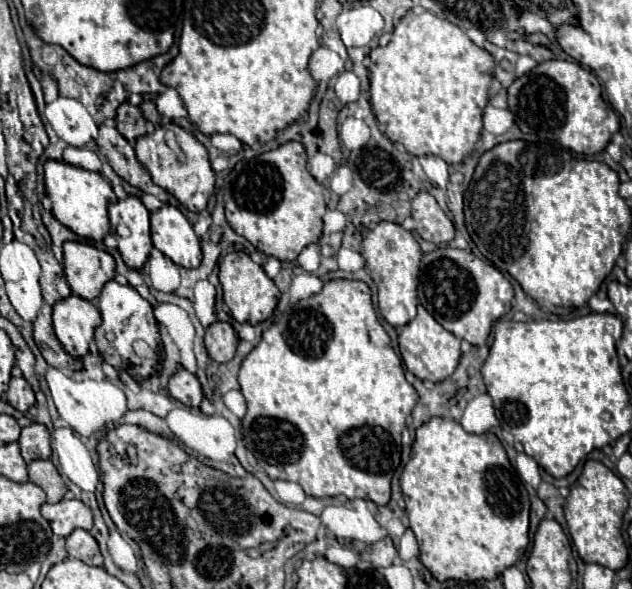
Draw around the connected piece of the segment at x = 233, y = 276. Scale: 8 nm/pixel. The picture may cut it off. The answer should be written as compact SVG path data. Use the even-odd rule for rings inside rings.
M231 252L221 260L219 280L223 286L223 298L225 298L225 304L229 306L231 316L241 324L249 322L255 326L255 324L267 320L273 314L273 310L281 298L281 292L275 286L275 282L245 252Z

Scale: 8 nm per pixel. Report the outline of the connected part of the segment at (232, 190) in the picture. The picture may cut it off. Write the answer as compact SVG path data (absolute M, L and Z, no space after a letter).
M287 142L255 158L245 158L237 162L225 176L223 196L225 196L225 216L231 228L237 234L245 236L257 250L261 250L267 256L275 256L279 260L291 262L299 256L299 252L305 246L317 242L321 236L323 214L327 210L325 194L323 194L323 186L309 174L305 166L305 148L301 142Z

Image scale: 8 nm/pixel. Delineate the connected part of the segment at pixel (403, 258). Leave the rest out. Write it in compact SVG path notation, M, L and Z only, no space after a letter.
M379 222L363 238L361 254L365 258L365 268L369 276L377 284L381 316L395 328L401 328L407 322L411 322L415 318L417 308L417 278L419 278L419 262L423 256L413 234L395 222Z

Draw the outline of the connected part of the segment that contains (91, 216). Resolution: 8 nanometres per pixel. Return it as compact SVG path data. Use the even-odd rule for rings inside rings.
M47 160L45 162L45 186L47 186L47 196L53 204L51 208L53 216L63 226L71 228L77 236L87 238L87 240L103 240L105 234L111 232L107 206L109 202L115 202L117 196L113 194L111 184L99 172L91 172L91 170L71 166L59 160Z

